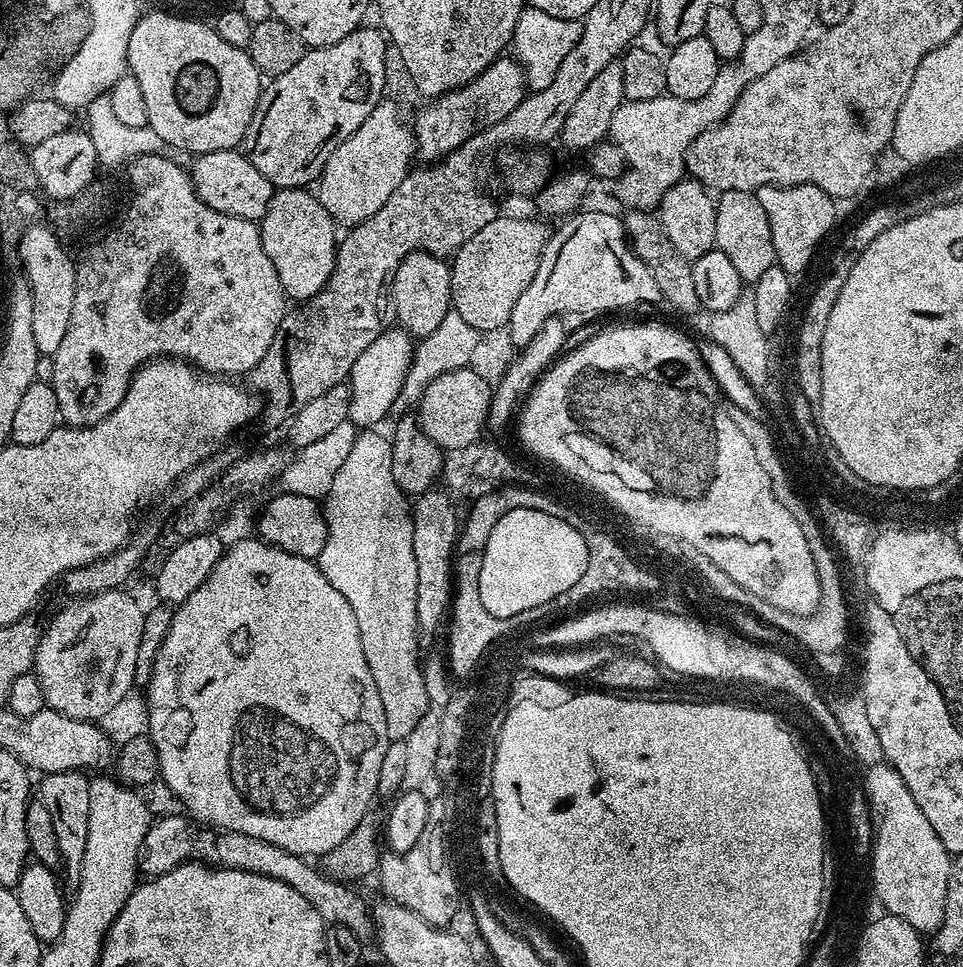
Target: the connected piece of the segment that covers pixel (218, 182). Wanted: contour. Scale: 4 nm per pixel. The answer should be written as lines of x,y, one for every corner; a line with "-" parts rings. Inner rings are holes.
243,151
202,152
193,160
196,161
193,162
192,168
190,167
192,185
196,187
198,198
202,198
206,206
222,214
230,214
253,222
258,222
264,217
274,189
266,174
261,174
258,166
250,163

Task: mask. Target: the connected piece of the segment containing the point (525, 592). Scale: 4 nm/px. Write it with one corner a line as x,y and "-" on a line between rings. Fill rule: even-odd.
520,508
512,512
512,516
504,516
500,520
500,528
492,532
492,544
488,544
488,556
484,559
484,576
480,576
480,592
484,592
482,606
490,610
494,618
507,618
542,606
558,594
565,593
581,578
587,566
587,544
582,534
569,523
542,510

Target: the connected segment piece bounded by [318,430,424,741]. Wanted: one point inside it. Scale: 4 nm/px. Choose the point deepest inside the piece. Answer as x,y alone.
369,555

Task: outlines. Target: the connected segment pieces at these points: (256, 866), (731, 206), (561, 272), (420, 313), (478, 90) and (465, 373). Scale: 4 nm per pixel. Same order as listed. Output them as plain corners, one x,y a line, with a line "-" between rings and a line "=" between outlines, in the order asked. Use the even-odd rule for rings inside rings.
179,814
180,816
164,816
161,818
153,819
152,825
150,826
150,830
146,834
146,838
142,842
142,846
140,847
140,866
139,871
143,873
145,877
151,878
154,876
161,876
162,874
166,874
170,870
174,870
180,864
191,864
193,862
197,864
206,864
213,868
233,868
234,870
246,870
247,872
253,872
254,874
262,874
266,878
278,878
278,882
286,882
286,886
294,886
294,890
298,890
298,894
302,894
302,898
306,898
306,902
310,902
310,906
314,906
314,910
318,910
318,914
323,918
325,925
329,924
341,924
343,928
346,930
350,930
356,936
364,938
367,937
366,934
368,932
371,933
373,931
374,925
372,922
372,913
370,911
369,901
364,901
362,897
359,896
358,893
355,892
355,887
349,886
347,883
341,882
339,879
331,878
329,875
323,874
322,876
316,869
311,868
309,861
305,859
303,856
295,856
294,854
290,854
286,850
282,850
278,846
270,846
268,842
262,842
256,838
250,838
244,834
238,834
237,832
229,832
227,830
221,830
218,828
214,828
211,826
201,826
197,821
189,818
187,815
=
726,190
715,197
716,202
716,235
715,251
726,254
734,270
738,270
741,281
755,282
766,274
766,270
777,267
774,254
774,238
770,234
770,218
762,210
755,192
746,190
=
577,211
563,221
560,229
553,231
544,246
538,272
526,290
519,295
514,314
510,314
508,328
516,346
528,344
543,323
551,316
563,317
566,312
612,312
615,308
632,308
635,304
660,304
662,297
658,282
646,266
634,255
626,239
621,217
608,212
=
412,252
398,266
392,283
390,305
397,316
399,327
413,338
434,334
434,330
446,318
452,307
452,269
447,259
429,252
=
501,55
482,74
478,74
466,86
450,90
446,94
429,99
428,104
416,116
414,136
418,141
418,156
421,161
435,162
441,156
461,148
474,134
485,132
490,126
502,122
514,106
518,106
526,95
527,80
520,63
511,55
=
470,367
438,374
426,386
418,405
420,429
441,450
451,450
477,443
485,435
493,385
483,380

